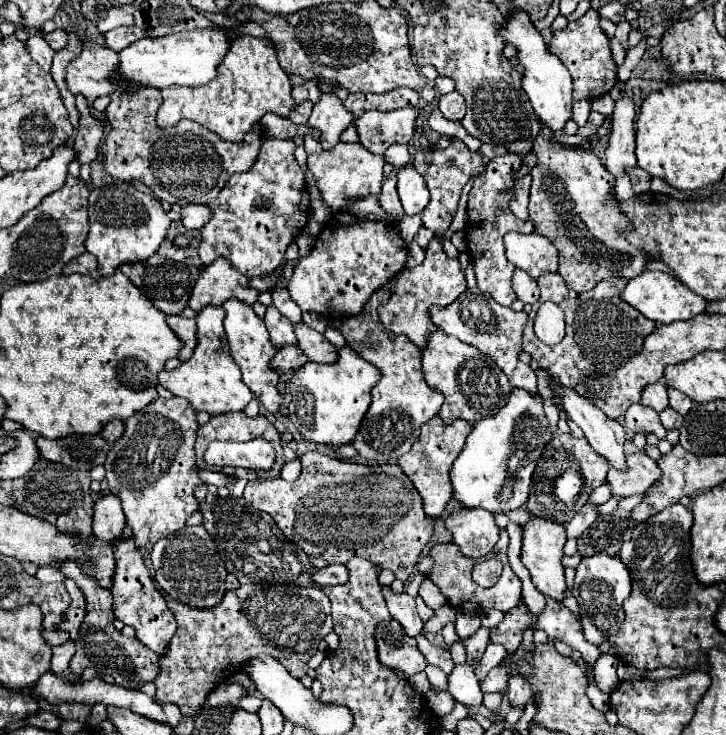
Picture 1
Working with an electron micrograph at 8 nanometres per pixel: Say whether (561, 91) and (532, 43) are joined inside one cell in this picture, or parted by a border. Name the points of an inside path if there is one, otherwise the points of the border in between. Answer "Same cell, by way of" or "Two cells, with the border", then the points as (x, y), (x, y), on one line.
Same cell, by way of (545, 69)

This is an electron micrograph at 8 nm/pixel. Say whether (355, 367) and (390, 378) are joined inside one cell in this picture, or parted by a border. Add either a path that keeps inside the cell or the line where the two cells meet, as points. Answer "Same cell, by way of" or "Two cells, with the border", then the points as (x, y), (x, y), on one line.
Two cells, with the border (346, 345), (352, 348), (354, 353), (357, 353), (363, 360), (376, 366), (381, 373), (381, 379), (372, 389), (372, 402), (361, 426)

